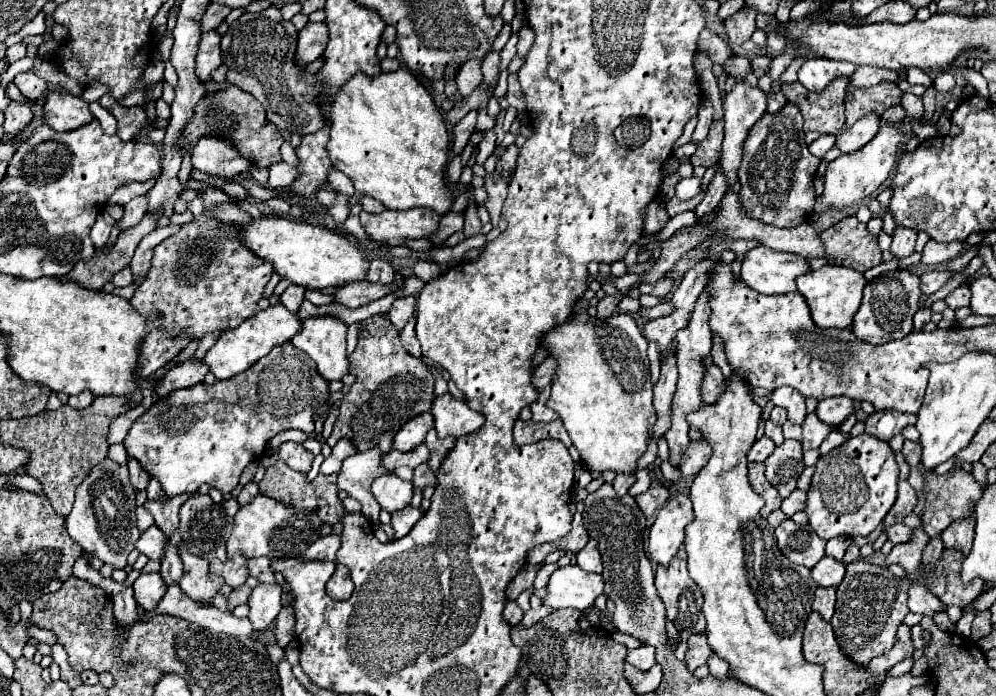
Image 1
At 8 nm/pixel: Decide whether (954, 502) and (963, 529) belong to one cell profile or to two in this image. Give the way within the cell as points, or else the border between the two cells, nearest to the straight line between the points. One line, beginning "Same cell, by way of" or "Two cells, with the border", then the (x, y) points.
Two cells, with the border (941, 535), (942, 532), (948, 526), (950, 526), (952, 522), (957, 521), (957, 519), (969, 517), (969, 515), (973, 511)

